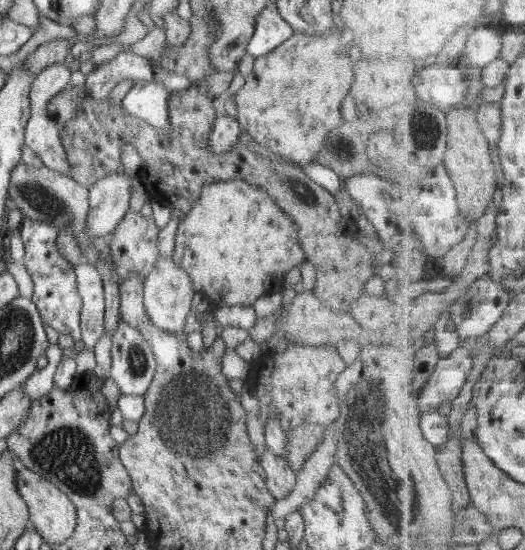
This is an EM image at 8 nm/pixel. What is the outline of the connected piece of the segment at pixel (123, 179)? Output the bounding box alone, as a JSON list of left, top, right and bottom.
[85,173,131,237]

